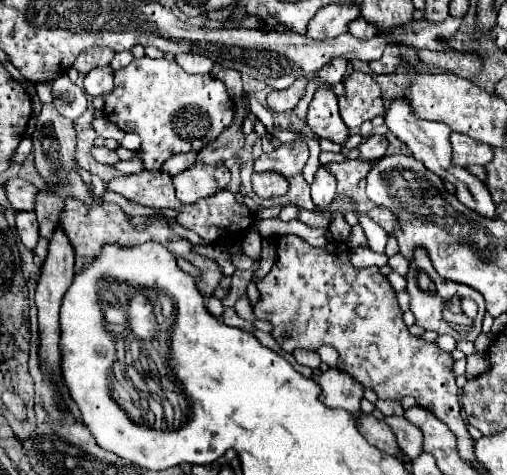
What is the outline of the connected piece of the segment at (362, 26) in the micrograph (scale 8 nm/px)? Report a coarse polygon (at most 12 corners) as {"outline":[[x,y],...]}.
{"outline":[[363,17],[353,19],[347,27],[359,39],[377,35],[377,27]]}

